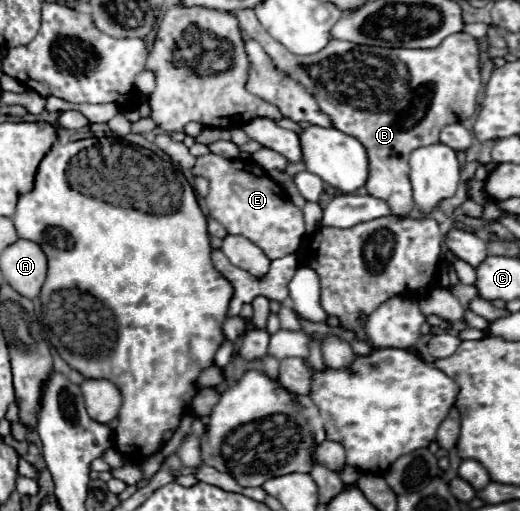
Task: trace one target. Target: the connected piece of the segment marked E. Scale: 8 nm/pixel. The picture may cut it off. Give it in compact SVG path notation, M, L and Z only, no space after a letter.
M208 153L196 159L192 171L210 181L210 193L206 197L208 213L212 219L222 223L230 235L242 235L250 239L266 253L268 259L282 259L298 251L304 235L302 211L290 201L286 191L252 159L228 161Z

